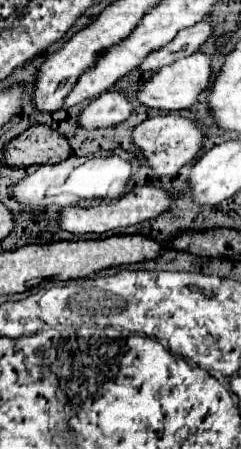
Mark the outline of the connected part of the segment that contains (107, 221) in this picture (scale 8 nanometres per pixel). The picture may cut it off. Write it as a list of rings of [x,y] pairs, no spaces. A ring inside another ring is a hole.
[[[144,184],[144,186],[134,188],[132,192],[128,192],[124,198],[120,198],[116,202],[98,204],[98,206],[90,206],[90,208],[76,208],[76,206],[62,208],[60,226],[68,232],[74,232],[74,234],[86,234],[86,232],[104,234],[104,232],[110,232],[116,228],[126,228],[126,226],[134,226],[144,220],[156,218],[156,216],[164,214],[166,210],[170,210],[172,200],[174,200],[174,196],[166,188],[160,188],[154,184]]]

